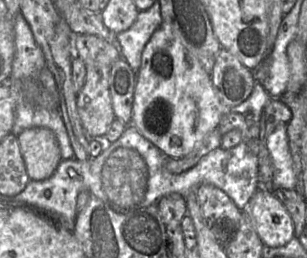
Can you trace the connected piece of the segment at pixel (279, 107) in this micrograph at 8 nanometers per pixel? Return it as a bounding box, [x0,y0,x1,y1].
[247,98,291,156]

